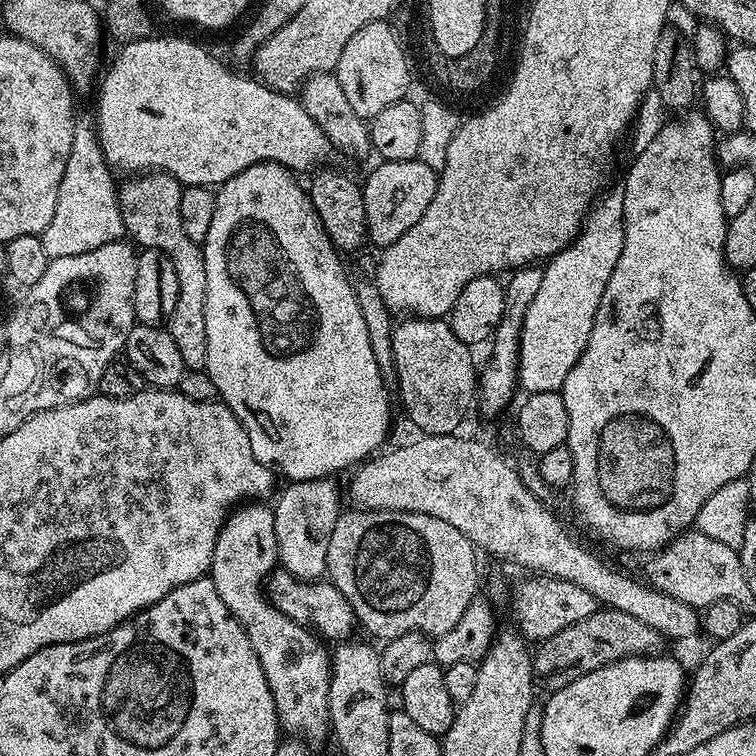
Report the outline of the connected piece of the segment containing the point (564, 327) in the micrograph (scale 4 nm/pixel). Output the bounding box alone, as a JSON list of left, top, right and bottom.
[516,190,624,393]

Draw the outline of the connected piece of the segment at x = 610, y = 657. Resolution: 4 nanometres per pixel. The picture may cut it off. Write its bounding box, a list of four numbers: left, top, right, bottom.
[532,606,662,689]

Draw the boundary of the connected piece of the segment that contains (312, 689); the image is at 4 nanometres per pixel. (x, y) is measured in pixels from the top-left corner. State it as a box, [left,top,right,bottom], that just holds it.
[210,502,332,742]

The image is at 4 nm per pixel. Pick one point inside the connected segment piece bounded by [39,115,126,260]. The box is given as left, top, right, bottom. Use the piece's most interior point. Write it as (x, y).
(88, 215)

